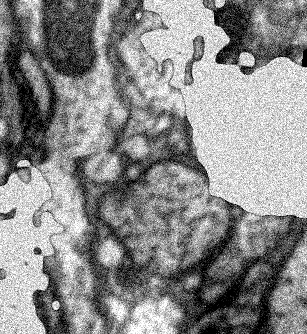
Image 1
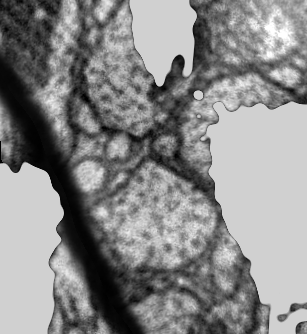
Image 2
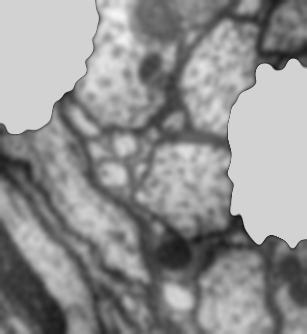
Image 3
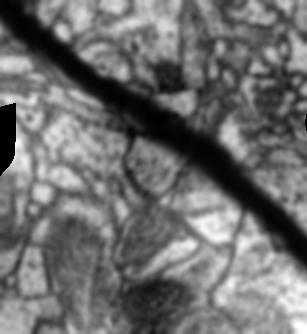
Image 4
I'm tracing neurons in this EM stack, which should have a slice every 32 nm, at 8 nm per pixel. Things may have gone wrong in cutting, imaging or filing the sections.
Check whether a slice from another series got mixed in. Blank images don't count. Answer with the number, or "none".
4

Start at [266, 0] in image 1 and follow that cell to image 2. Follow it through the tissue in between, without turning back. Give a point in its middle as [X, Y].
[248, 26]

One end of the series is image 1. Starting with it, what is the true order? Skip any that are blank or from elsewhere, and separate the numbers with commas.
1, 2, 3

